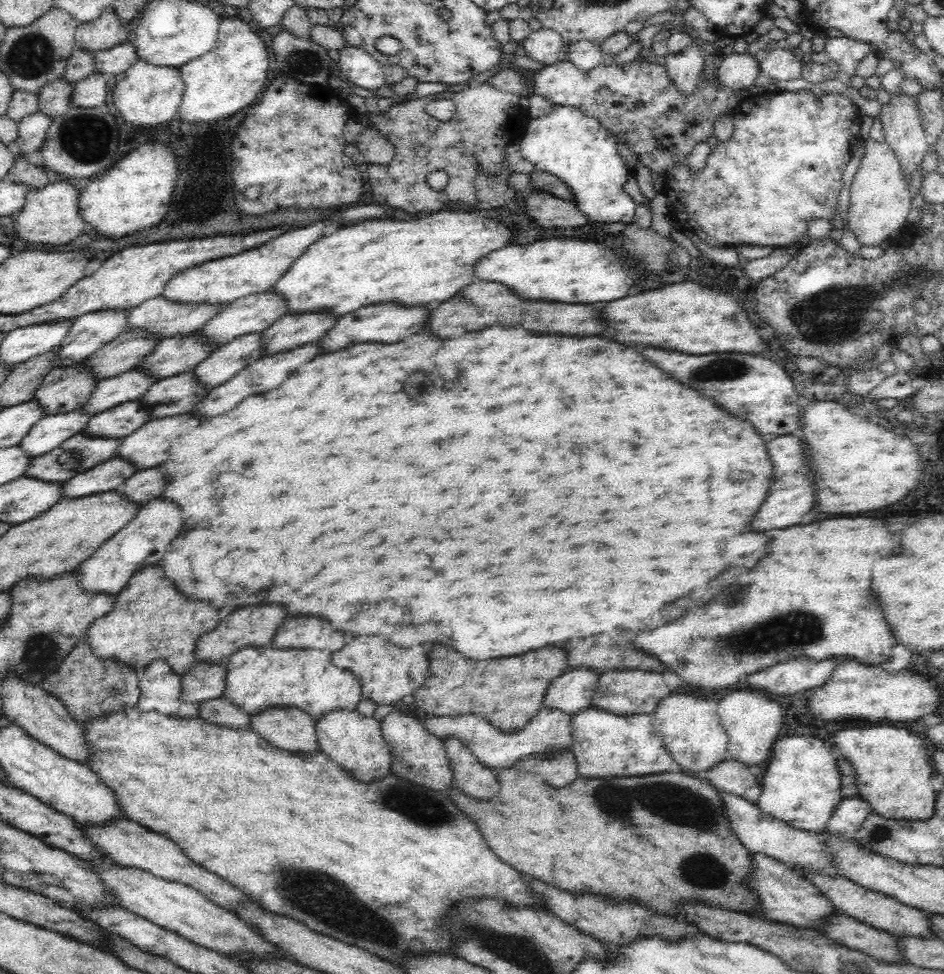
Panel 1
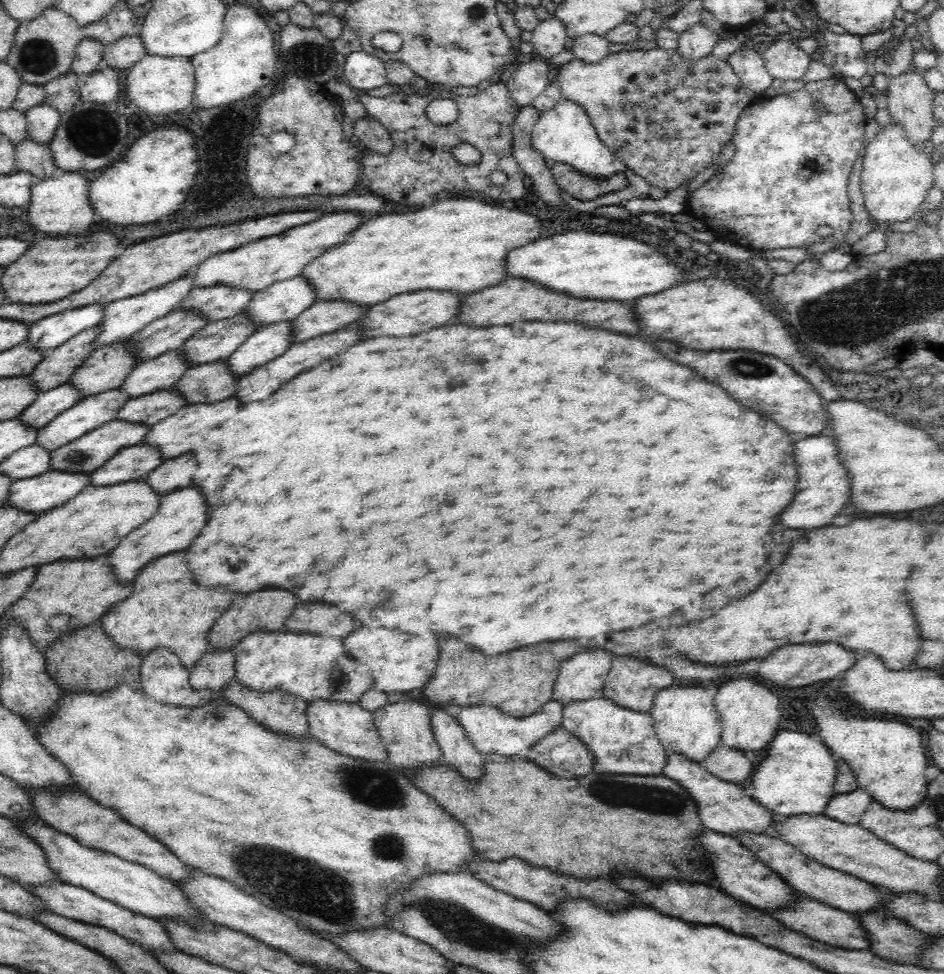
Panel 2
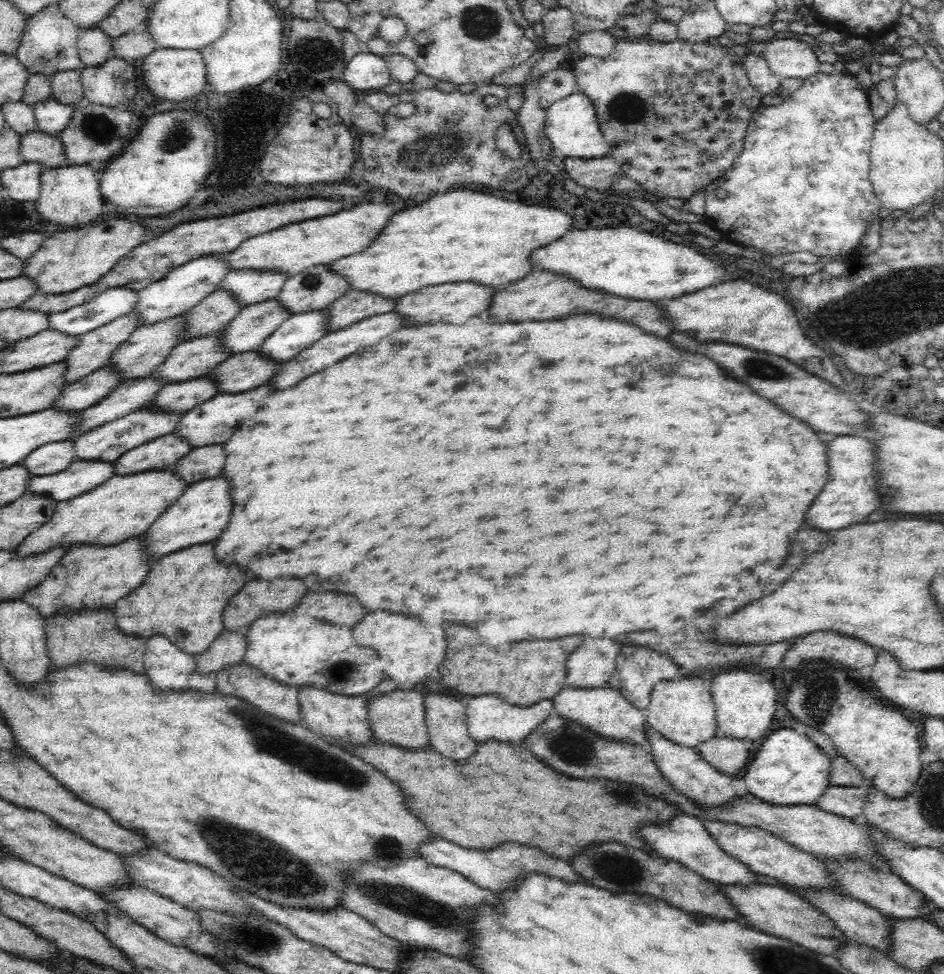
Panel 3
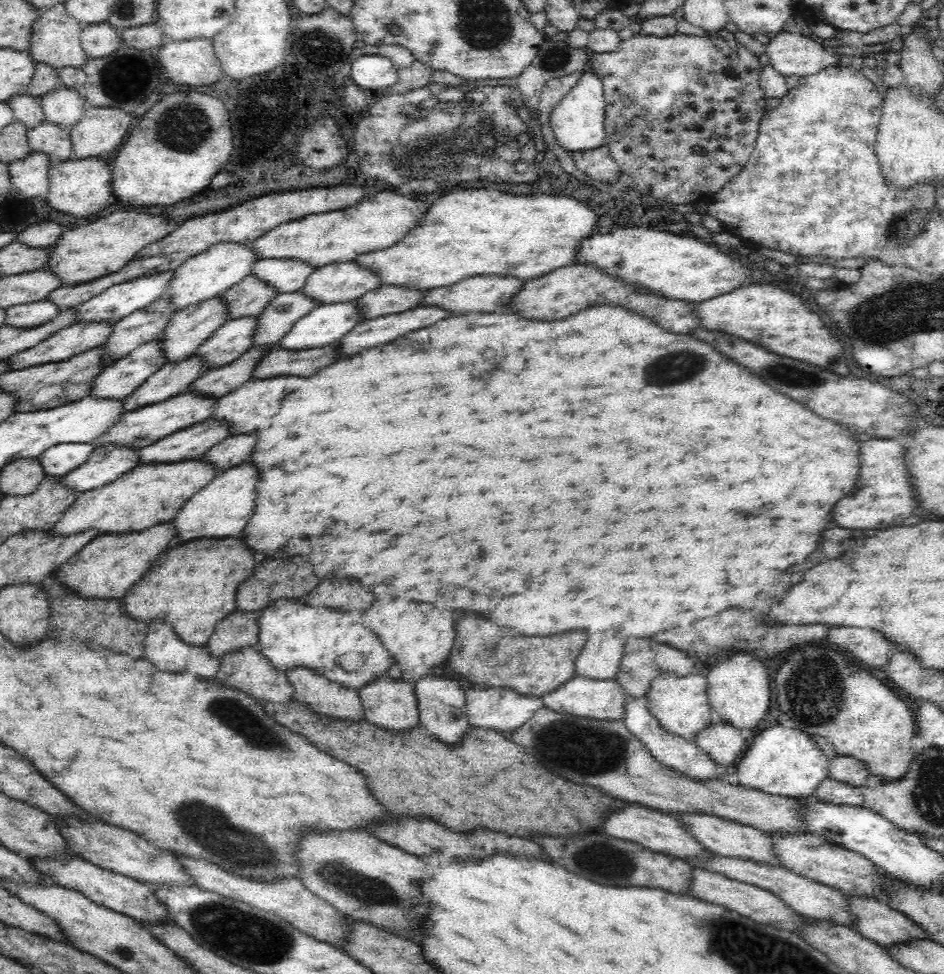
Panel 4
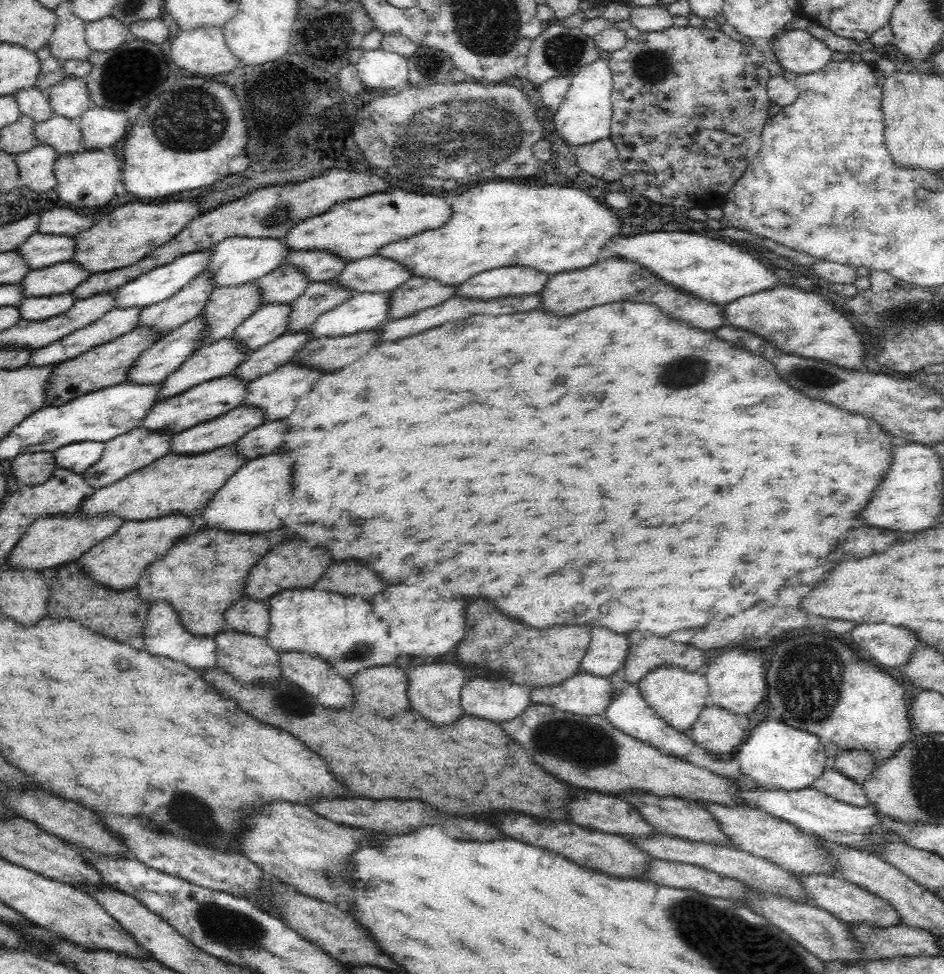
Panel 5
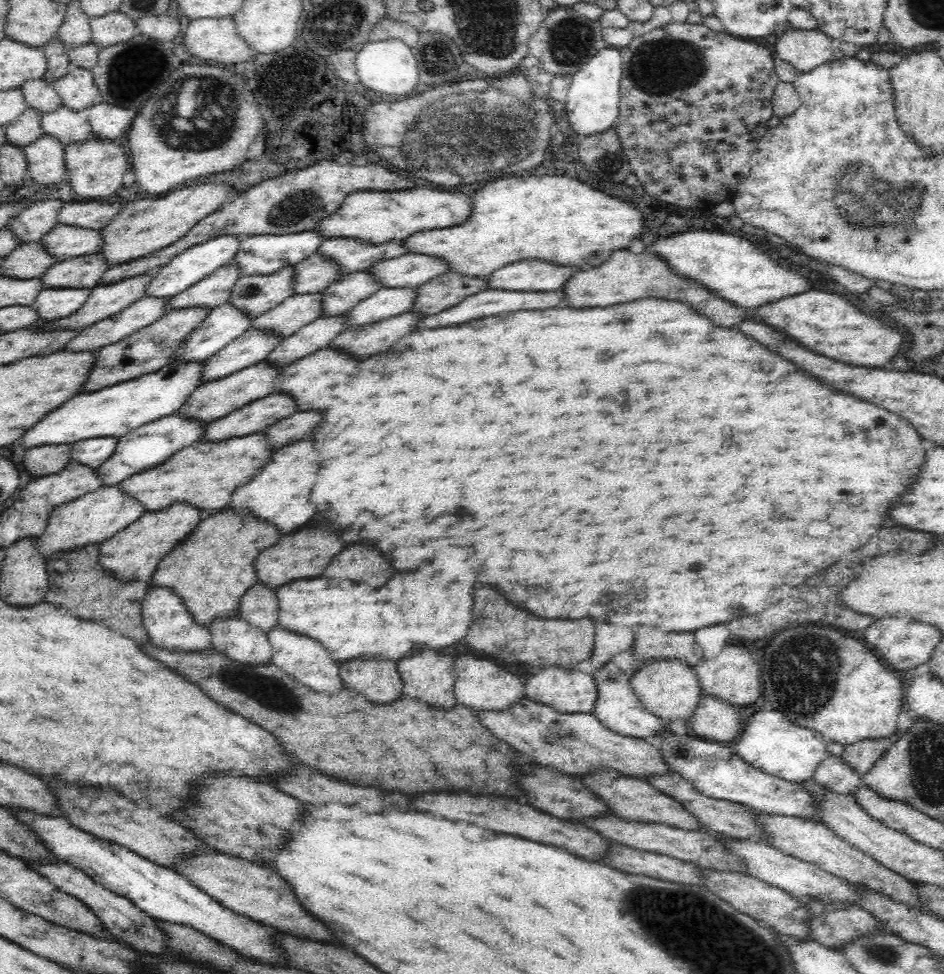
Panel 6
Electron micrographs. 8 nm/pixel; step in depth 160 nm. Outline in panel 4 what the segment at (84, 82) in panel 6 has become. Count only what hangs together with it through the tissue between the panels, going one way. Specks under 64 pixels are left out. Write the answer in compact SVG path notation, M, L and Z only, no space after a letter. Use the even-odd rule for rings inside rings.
M61 87L40 98L45 120L62 126L74 126L85 112L85 99L72 88Z

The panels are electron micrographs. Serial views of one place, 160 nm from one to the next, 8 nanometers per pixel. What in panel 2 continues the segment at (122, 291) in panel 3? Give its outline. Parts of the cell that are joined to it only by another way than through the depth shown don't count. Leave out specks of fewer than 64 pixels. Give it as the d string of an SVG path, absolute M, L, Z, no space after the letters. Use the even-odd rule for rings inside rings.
M95 302L75 309L65 309L31 323L27 340L36 350L48 352L68 342L80 331L98 326L105 308L112 302Z

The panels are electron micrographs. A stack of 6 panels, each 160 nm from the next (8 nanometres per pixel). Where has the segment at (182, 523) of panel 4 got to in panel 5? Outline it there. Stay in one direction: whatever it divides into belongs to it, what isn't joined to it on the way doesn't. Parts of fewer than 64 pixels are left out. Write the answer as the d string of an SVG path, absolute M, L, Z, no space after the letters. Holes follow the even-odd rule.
M268 454L250 460L206 505L202 518L206 524L230 532L260 532L260 530L280 530L282 518L288 516L292 506L292 458L286 454Z

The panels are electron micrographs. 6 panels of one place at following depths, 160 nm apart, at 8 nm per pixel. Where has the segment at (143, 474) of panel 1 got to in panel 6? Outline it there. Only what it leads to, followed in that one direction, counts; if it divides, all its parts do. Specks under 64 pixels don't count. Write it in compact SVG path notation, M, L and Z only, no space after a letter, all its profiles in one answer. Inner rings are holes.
M296 412L288 418L280 420L278 424L269 426L265 430L268 442L272 442L272 448L280 448L292 442L308 440L312 436L312 430L322 422L322 412Z

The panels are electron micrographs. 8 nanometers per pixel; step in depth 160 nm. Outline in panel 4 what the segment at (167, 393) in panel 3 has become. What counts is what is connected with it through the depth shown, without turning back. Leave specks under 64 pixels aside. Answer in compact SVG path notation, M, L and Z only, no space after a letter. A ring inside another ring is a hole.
M279 343L252 346L238 360L223 367L212 368L206 374L198 377L198 380L189 386L189 390L207 394L210 398L220 398L230 394L252 378L252 373L256 371L256 365L263 356L278 348L280 348Z

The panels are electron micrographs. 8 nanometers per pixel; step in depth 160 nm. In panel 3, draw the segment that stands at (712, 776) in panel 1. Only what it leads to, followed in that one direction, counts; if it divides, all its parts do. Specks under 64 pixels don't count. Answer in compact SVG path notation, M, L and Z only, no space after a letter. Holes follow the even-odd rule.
M712 736L698 743L696 749L706 762L728 776L738 774L749 762L748 750L740 738Z

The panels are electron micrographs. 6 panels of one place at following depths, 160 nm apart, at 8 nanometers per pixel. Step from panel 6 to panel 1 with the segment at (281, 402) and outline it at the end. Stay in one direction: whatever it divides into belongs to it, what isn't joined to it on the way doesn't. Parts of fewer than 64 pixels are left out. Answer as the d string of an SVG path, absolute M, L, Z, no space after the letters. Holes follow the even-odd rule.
M116 454L110 460L67 480L63 486L63 498L80 498L115 490L138 470L140 468L133 462Z

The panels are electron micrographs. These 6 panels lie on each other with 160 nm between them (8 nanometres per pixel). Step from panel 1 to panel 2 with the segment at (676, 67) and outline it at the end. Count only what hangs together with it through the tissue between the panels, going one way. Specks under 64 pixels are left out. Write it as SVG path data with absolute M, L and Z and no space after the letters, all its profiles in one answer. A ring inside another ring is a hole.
M698 22L690 26L688 30L679 33L677 50L688 60L696 60L710 53L712 47L720 40L720 36L706 27L704 23Z

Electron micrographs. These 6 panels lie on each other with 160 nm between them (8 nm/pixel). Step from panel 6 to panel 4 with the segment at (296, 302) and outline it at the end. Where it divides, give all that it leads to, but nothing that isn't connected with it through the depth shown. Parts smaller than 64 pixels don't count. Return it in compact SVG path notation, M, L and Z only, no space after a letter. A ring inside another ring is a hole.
M259 315L230 319L205 340L193 355L203 358L211 369L234 362L253 346L258 324Z

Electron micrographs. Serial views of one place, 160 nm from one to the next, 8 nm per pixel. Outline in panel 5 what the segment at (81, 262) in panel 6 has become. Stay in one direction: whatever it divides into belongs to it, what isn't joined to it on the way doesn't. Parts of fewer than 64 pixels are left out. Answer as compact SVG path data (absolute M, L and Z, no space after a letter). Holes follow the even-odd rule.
M74 260L41 269L32 269L21 282L23 296L48 296L71 292L91 273Z

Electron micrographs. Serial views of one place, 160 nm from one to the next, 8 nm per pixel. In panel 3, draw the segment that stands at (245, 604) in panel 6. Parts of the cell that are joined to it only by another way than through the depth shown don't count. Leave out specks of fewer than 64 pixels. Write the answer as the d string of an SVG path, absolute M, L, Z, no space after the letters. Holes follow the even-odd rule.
M250 625L239 630L222 629L216 640L203 653L195 656L198 672L200 674L217 673L226 666L234 666L236 662L242 662L247 651L245 636L249 628Z

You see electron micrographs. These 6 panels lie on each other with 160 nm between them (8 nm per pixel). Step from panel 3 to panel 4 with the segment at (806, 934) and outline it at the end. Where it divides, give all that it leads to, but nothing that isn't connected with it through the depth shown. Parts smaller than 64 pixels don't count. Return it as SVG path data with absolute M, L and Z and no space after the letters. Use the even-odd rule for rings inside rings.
M698 867L692 868L692 882L688 882L688 893L694 898L719 904L728 910L733 910L746 918L751 918L760 924L775 926L778 930L792 931L792 928L802 922L802 916L796 914L788 905L784 904L775 894L762 890L759 886L738 882L724 875L707 871Z

